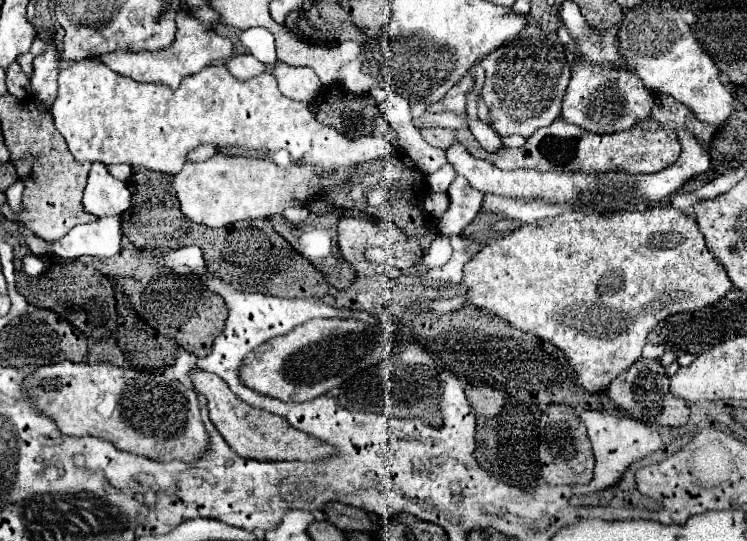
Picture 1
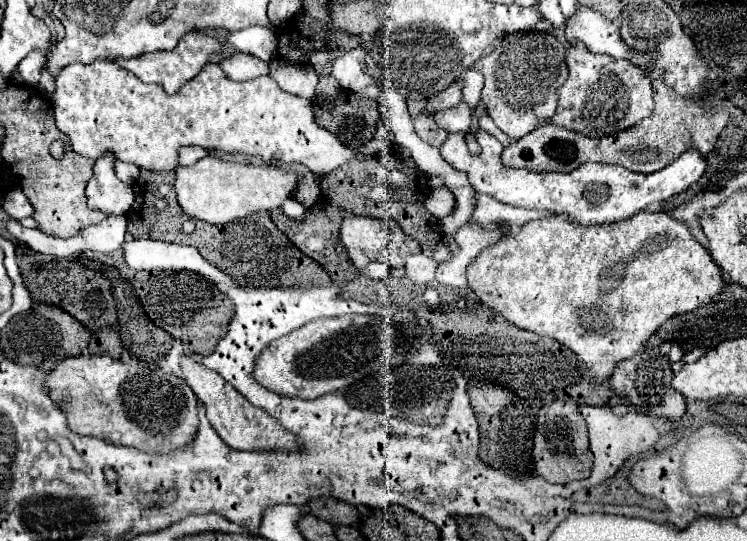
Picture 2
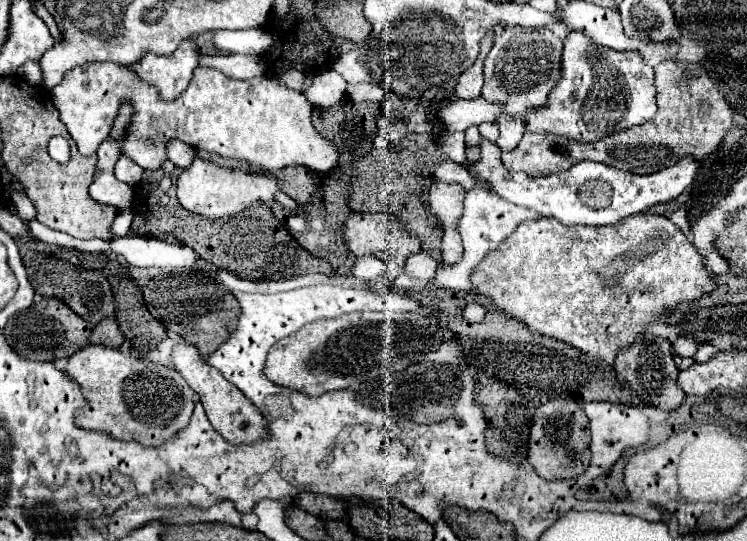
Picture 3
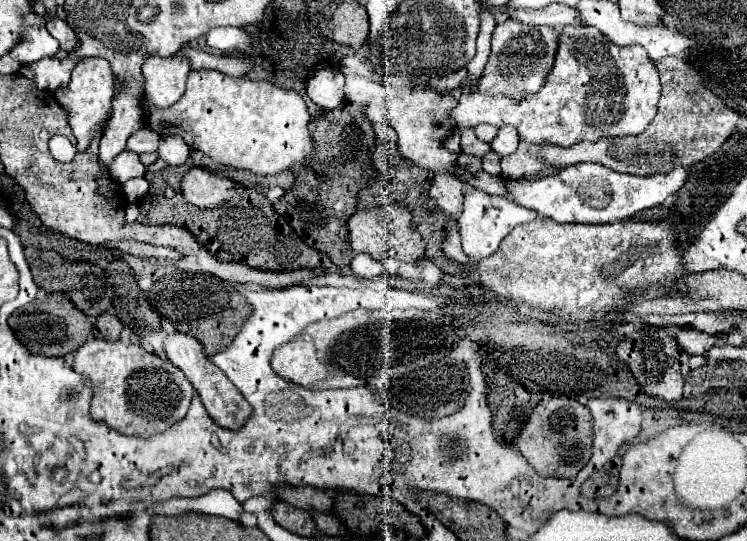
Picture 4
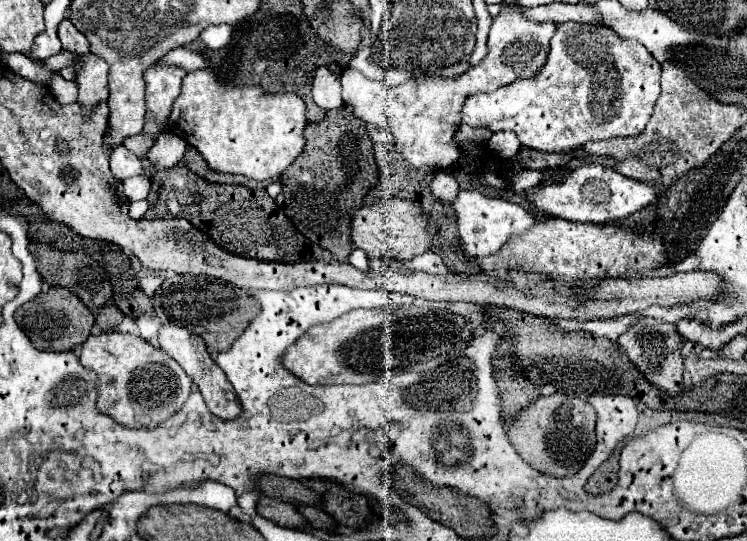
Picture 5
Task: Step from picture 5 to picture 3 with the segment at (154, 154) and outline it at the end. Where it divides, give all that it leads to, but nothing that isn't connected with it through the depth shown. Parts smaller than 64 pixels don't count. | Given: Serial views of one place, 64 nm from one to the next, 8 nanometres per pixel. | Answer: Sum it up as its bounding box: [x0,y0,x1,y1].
[168,142,196,168]

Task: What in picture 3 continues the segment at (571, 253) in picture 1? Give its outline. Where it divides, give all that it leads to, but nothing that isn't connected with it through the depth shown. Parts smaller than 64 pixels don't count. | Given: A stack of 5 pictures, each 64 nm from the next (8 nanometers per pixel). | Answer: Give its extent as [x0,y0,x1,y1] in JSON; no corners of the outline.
[470,214,716,366]

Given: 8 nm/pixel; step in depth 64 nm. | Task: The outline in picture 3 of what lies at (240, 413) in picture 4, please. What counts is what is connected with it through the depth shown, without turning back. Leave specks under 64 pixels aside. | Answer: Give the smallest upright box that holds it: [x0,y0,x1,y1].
[172,342,268,444]

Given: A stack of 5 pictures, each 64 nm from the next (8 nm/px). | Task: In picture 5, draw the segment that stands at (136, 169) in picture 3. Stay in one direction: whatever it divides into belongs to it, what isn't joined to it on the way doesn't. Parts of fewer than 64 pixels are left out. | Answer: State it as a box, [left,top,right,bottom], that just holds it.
[110,146,142,180]

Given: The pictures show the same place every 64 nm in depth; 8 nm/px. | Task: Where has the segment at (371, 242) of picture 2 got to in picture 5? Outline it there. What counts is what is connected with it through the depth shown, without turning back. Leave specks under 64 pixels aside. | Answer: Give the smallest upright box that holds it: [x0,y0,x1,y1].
[352,198,436,260]

